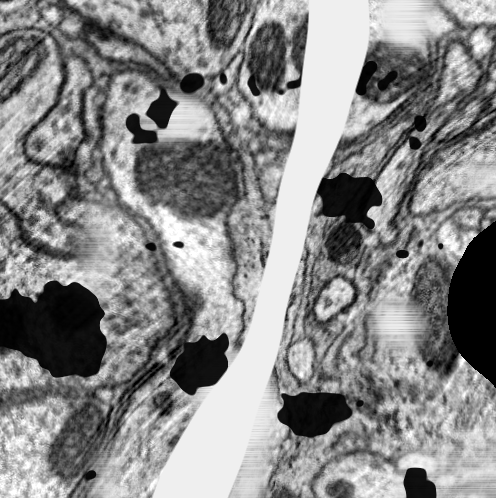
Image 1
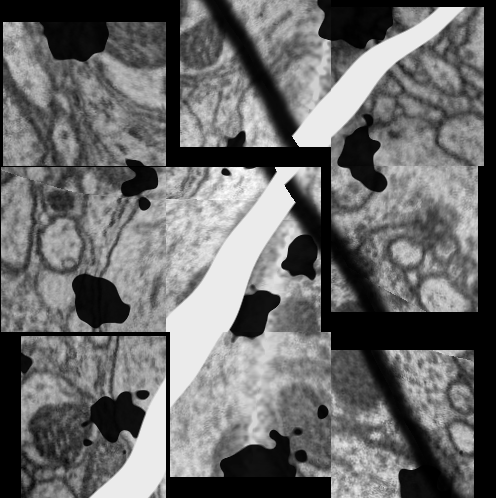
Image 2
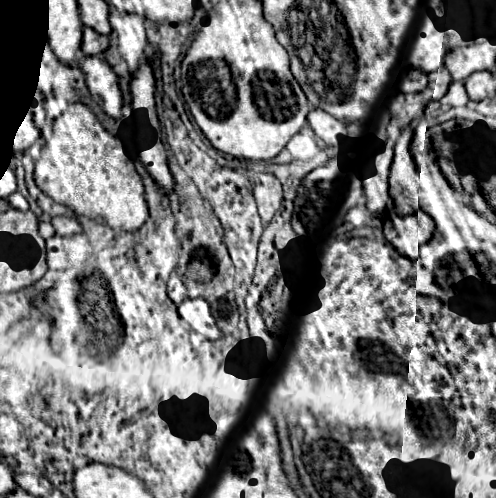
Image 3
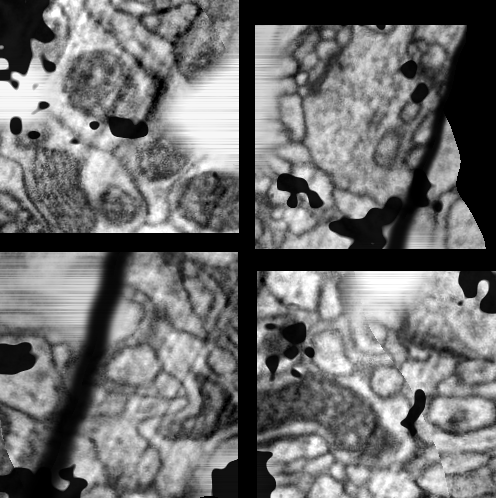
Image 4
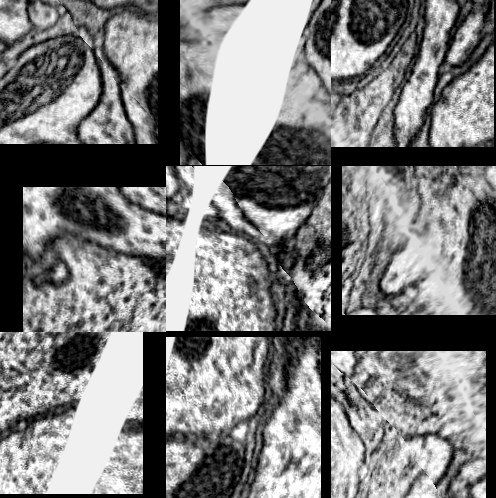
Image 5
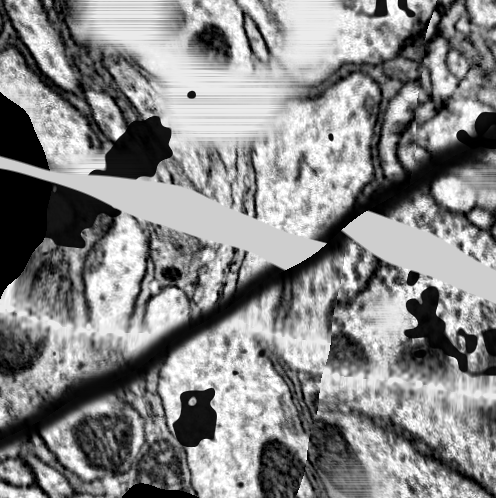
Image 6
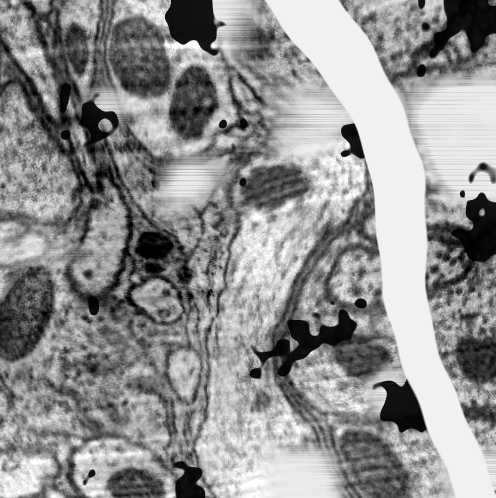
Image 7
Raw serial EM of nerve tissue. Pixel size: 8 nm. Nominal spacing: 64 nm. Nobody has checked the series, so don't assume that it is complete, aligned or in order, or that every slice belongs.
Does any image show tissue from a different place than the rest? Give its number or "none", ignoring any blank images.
4

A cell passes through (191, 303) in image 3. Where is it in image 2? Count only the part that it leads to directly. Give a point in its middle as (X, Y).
(60, 244)

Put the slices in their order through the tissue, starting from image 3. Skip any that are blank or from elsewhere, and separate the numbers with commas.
3, 5, 1, 7, 6, 2

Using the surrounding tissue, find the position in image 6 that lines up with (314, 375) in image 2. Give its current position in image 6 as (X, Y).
(339, 414)

